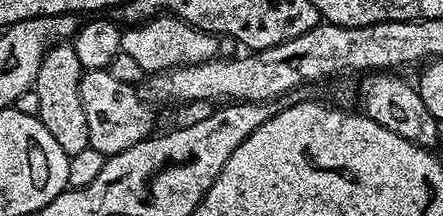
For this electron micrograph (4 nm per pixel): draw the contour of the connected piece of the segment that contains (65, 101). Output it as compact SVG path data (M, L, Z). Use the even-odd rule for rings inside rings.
M60 43L48 48L33 86L40 103L40 111L37 114L39 121L45 131L53 135L57 147L61 147L61 151L65 151L68 158L77 155L79 151L85 151L89 146L89 123L85 123L85 107L81 103L79 90L84 72L81 59L77 59L74 44Z

